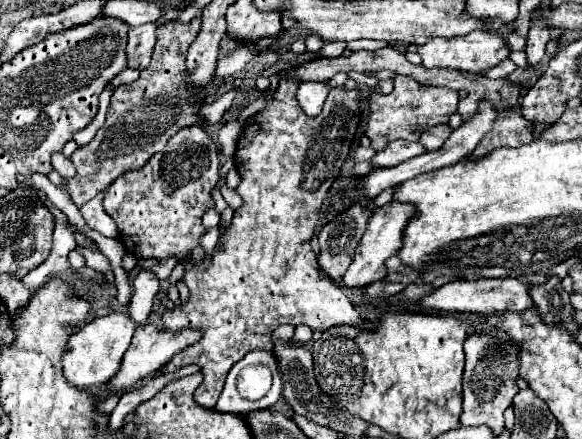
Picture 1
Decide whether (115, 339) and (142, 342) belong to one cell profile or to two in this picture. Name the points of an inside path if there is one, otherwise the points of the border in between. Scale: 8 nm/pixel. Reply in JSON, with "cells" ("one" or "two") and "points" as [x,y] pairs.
{"cells":"two","points":[[105,390],[109,380],[113,378],[121,367],[123,356],[130,346],[132,333],[136,330],[136,325]]}

